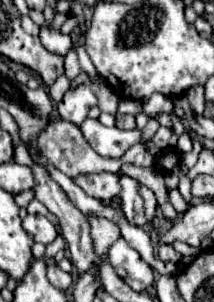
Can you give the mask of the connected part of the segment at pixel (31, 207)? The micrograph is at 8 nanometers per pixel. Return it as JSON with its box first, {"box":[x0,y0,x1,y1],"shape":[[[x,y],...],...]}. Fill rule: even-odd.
{"box":[27,198,61,234],"shape":[[[34,198],[29,203],[29,205],[27,206],[27,212],[29,214],[42,214],[42,215],[48,217],[48,219],[50,219],[50,221],[52,221],[52,223],[54,223],[54,226],[56,227],[58,233],[59,234],[61,233],[61,227],[60,227],[59,221],[56,218],[56,216],[52,215],[52,213],[50,213],[48,211],[48,209],[37,199]]]}

